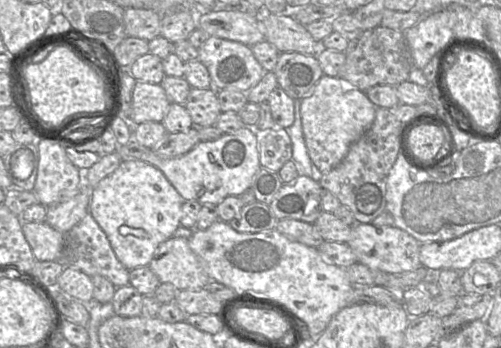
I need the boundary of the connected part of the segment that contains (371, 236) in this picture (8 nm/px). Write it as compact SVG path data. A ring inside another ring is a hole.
M356 223L352 226L351 237L347 243L357 256L358 263L373 270L399 274L416 270L421 266L420 248L422 244L395 225L376 227L371 223Z

